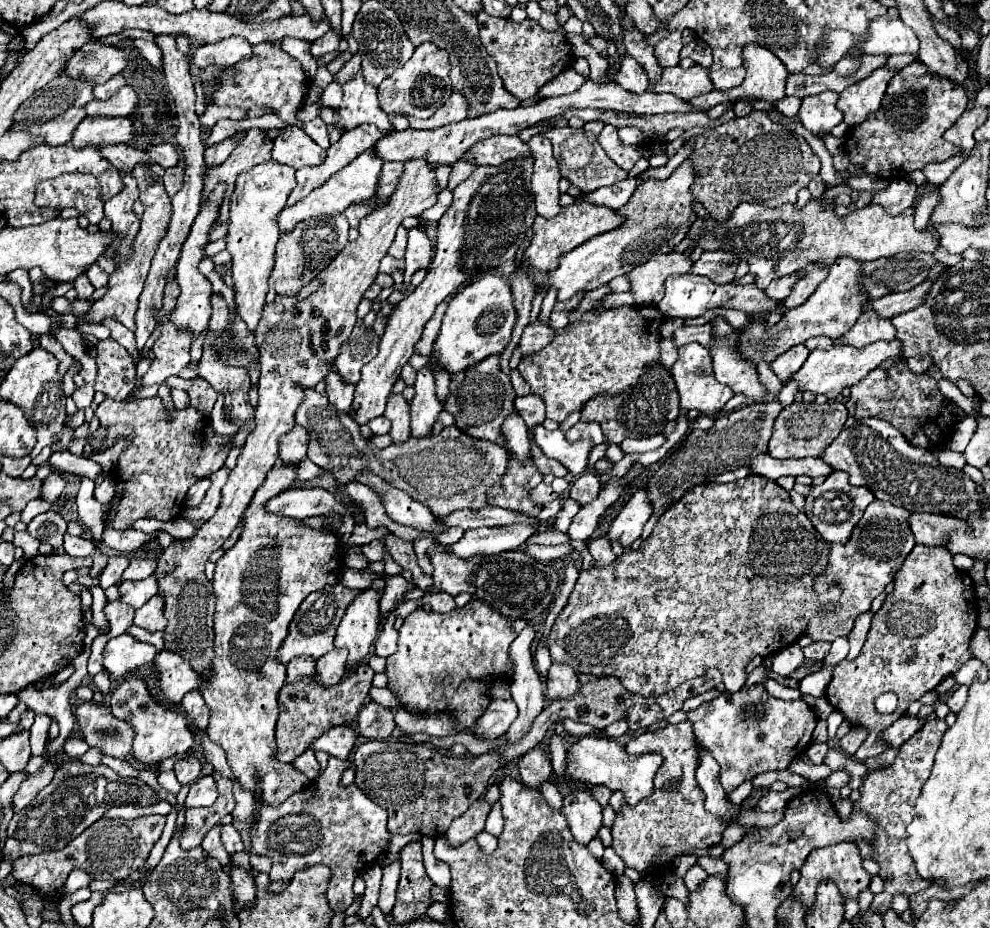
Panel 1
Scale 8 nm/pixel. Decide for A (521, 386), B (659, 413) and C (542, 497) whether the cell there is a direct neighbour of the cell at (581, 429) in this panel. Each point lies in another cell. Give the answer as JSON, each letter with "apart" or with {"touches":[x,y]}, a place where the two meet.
{"A":"apart","B":{"touches":[597,423]},"C":"apart"}

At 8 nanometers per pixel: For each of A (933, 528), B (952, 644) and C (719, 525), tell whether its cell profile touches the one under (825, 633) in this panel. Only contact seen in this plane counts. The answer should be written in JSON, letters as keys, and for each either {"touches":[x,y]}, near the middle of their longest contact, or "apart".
{"A":{"touches":[910,529]},"B":{"touches":[902,563]},"C":{"touches":[823,592]}}

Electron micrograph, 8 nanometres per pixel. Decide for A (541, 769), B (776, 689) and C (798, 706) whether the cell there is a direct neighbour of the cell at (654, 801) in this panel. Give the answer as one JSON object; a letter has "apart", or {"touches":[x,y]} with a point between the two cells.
{"A":"apart","B":"apart","C":{"touches":[693,732]}}

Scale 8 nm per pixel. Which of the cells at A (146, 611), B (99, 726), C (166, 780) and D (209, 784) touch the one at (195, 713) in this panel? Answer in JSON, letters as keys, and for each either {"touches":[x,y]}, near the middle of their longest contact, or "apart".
{"A":"apart","B":"apart","C":"apart","D":"apart"}

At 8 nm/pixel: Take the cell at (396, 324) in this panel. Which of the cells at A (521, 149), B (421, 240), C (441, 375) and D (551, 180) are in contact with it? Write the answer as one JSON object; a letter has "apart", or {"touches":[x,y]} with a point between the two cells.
{"A":{"touches":[503,162]},"B":{"touches":[432,258]},"C":"apart","D":{"touches":[530,185]}}

